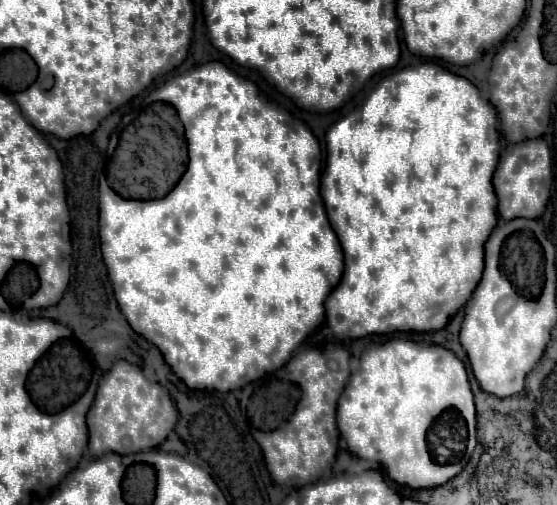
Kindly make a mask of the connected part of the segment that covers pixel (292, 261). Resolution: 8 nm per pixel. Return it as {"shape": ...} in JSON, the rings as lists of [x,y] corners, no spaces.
{"shape":[[[221,63],[196,66],[187,73],[154,88],[146,97],[145,103],[149,105],[157,101],[171,103],[171,107],[175,107],[179,115],[179,121],[183,121],[185,135],[187,135],[187,153],[189,153],[187,171],[183,173],[183,179],[179,179],[171,195],[163,199],[147,201],[123,199],[111,189],[104,175],[100,177],[99,241],[101,241],[103,261],[107,267],[109,281],[113,285],[117,305],[123,311],[131,329],[139,333],[143,339],[147,339],[149,343],[153,343],[163,353],[165,363],[189,389],[221,391],[221,393],[235,391],[271,371],[277,371],[289,359],[291,351],[299,347],[321,325],[325,317],[325,299],[335,289],[335,283],[339,283],[343,275],[343,251],[335,231],[329,225],[323,199],[319,195],[321,147],[313,137],[313,133],[303,123],[295,121],[287,111],[263,99],[255,83],[237,77]]]}

